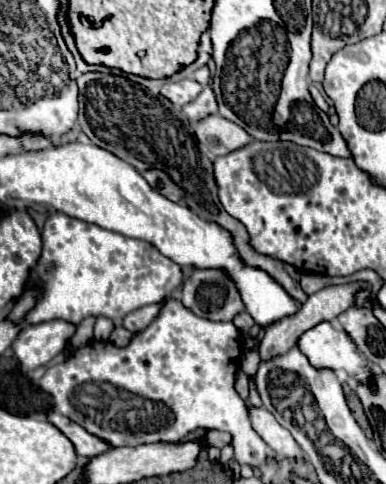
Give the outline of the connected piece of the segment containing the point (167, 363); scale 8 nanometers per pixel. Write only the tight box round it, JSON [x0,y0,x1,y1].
[40,297,276,467]

